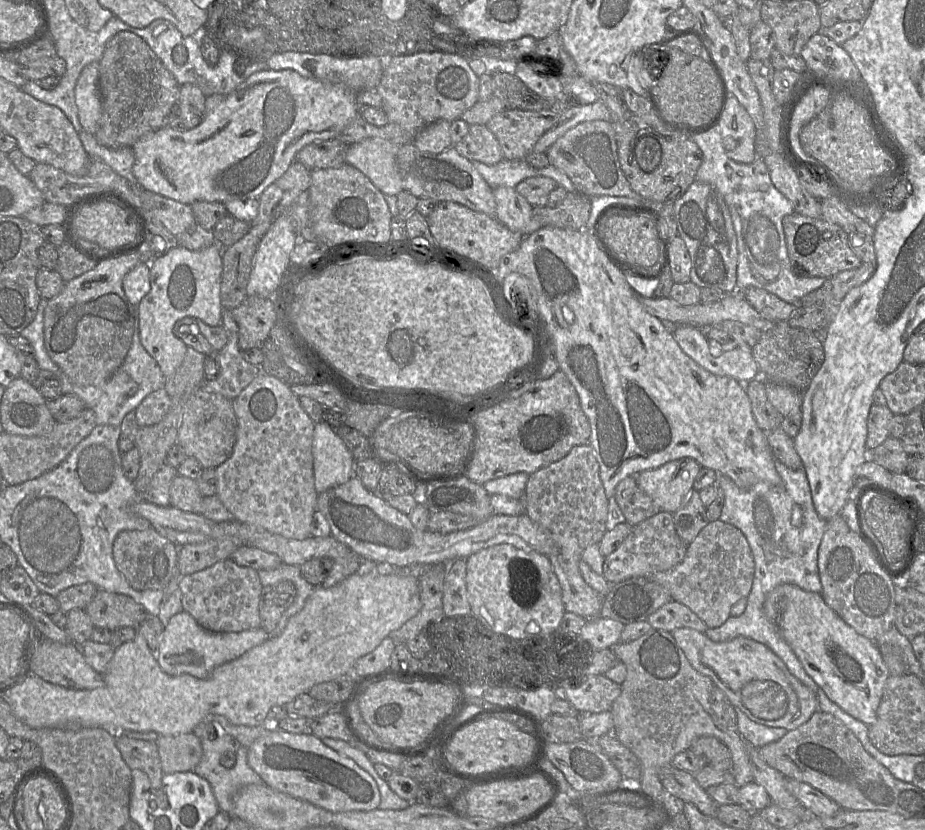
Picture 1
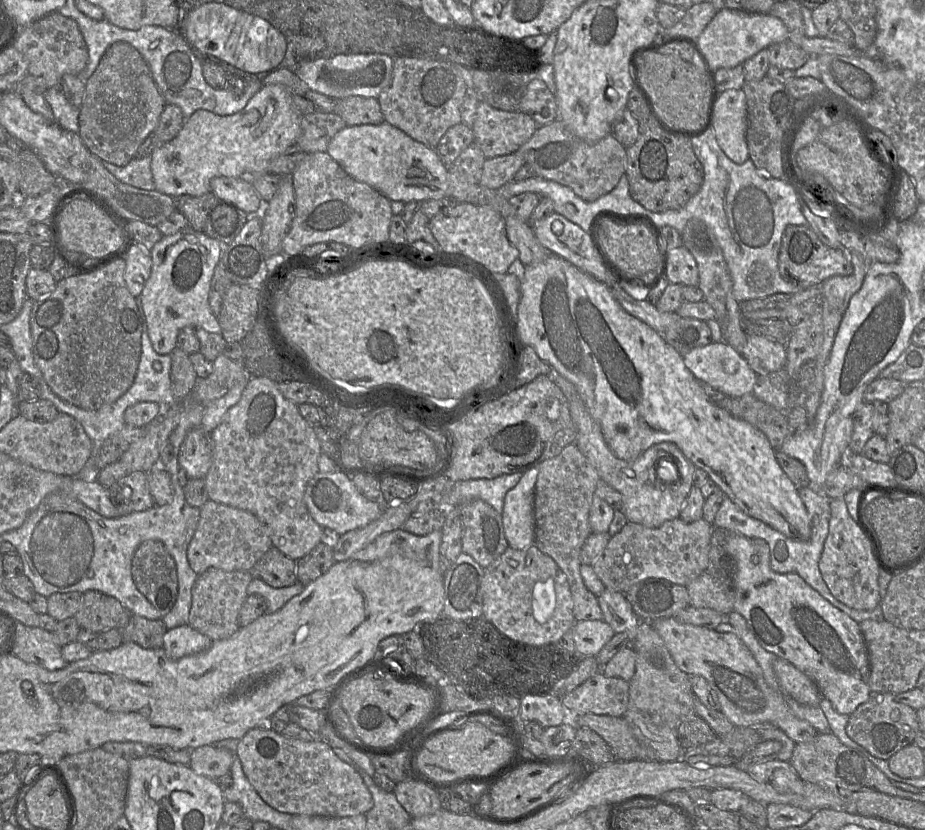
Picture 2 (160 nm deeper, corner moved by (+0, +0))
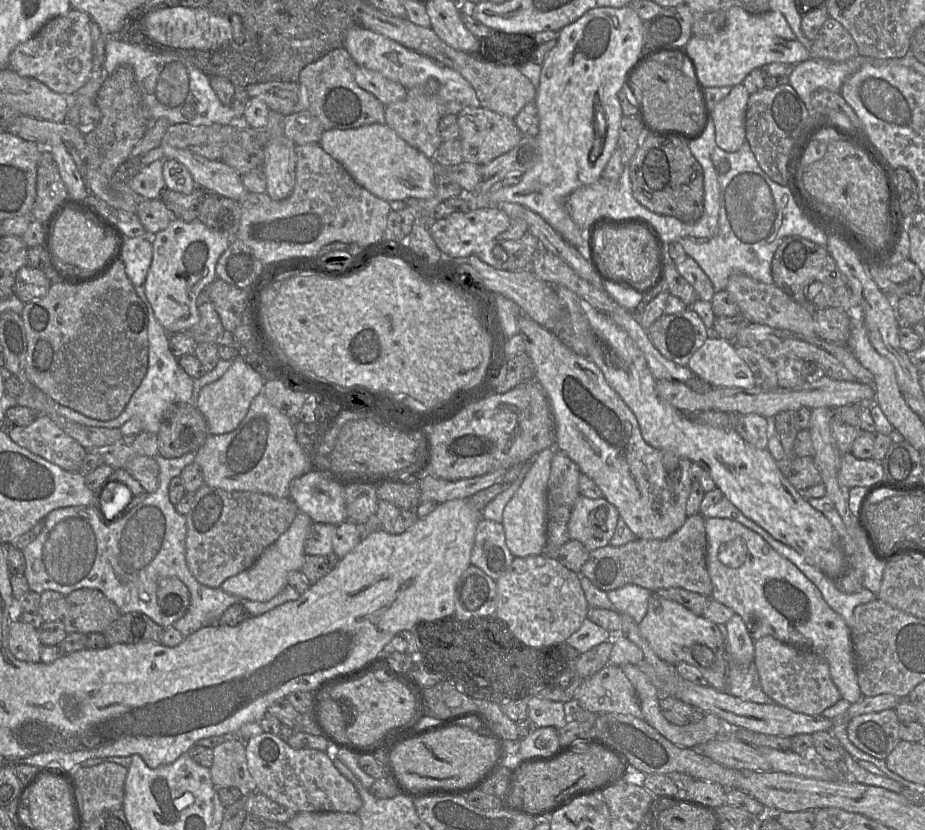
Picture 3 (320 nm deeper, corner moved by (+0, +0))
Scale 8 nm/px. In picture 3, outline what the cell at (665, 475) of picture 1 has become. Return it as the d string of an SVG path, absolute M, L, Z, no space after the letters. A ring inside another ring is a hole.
M523 313L519 316L518 328L525 352L535 365L535 380L544 390L552 409L556 428L556 443L552 448L565 452L581 473L596 483L637 538L665 539L676 532L688 517L686 504L691 491L690 467L693 462L680 458L677 470L668 472L663 465L663 453L646 443L635 415L607 383L595 363L572 351L554 332Z

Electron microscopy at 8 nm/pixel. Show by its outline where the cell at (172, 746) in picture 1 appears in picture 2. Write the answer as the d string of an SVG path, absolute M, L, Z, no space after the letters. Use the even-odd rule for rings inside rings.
M213 745L197 747L191 752L189 767L199 775L213 780L230 772L234 752Z

